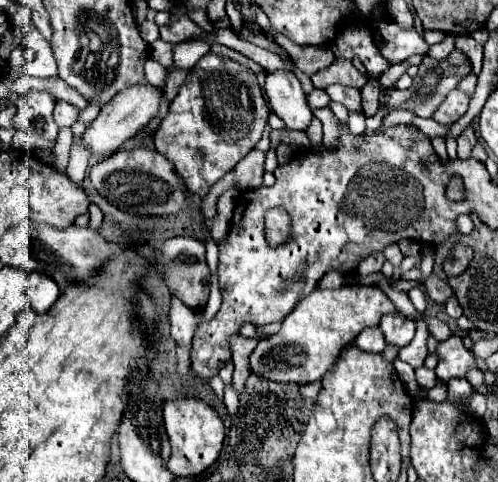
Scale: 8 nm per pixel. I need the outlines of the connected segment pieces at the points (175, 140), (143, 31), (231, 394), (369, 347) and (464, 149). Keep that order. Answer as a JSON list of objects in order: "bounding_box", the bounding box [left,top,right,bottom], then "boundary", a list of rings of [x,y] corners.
[{"bounding_box":[154,52,270,196],"boundary":[[[208,52],[188,72],[170,112],[154,134],[154,144],[176,166],[186,188],[206,196],[210,186],[230,172],[262,138],[270,108],[258,86],[256,74],[232,58]]]},{"bounding_box":[140,22,160,44],"boundary":[[[142,22],[140,24],[140,36],[142,36],[142,40],[144,42],[148,42],[148,44],[152,44],[154,40],[158,40],[160,36],[158,36],[158,26],[156,26],[156,22]]]},{"bounding_box":[224,386,238,418],"boundary":[[[226,386],[224,404],[226,404],[226,410],[228,410],[230,418],[234,418],[234,416],[236,416],[236,412],[238,412],[238,394],[236,394],[234,386]]]},{"bounding_box":[354,326,386,352],"boundary":[[[376,326],[376,328],[366,328],[366,330],[362,332],[362,336],[356,338],[354,344],[356,344],[362,352],[382,352],[382,350],[386,348],[384,338],[382,338],[382,332],[380,332],[378,326]]]},{"bounding_box":[458,126,476,158],"boundary":[[[468,126],[460,136],[458,136],[458,158],[470,158],[470,152],[472,152],[472,146],[476,144],[476,136],[474,136],[474,130],[472,126]]]}]

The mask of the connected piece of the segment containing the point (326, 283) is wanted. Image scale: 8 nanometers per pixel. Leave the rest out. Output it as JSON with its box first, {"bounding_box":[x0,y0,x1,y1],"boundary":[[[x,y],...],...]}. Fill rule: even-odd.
{"bounding_box":[320,270,346,288],"boundary":[[[330,270],[322,280],[320,280],[320,288],[338,288],[338,286],[344,286],[346,284],[346,278],[340,274],[340,272],[336,272],[336,270]]]}

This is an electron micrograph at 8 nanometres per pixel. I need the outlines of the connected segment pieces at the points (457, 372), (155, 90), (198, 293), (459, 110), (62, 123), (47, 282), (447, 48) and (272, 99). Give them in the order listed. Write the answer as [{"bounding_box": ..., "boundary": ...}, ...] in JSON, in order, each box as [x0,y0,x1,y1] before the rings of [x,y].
[{"bounding_box":[436,334,474,382],"boundary":[[[452,334],[448,340],[438,342],[436,354],[438,354],[436,376],[444,382],[448,382],[454,376],[464,376],[468,368],[474,366],[474,356],[466,350],[458,334]]]},{"bounding_box":[84,84,162,156],"boundary":[[[140,84],[138,88],[126,88],[126,92],[118,92],[110,104],[104,104],[98,118],[88,126],[84,132],[84,142],[88,150],[96,156],[110,156],[114,154],[126,140],[134,138],[136,132],[148,124],[150,118],[156,116],[158,112],[158,100],[160,100],[162,88],[152,86],[152,84]]]},{"bounding_box":[164,236,210,312],"boundary":[[[180,236],[180,238],[170,238],[164,242],[164,266],[166,266],[166,274],[164,274],[164,282],[170,288],[170,292],[174,292],[178,298],[182,298],[182,302],[198,312],[198,308],[206,308],[208,302],[208,294],[210,294],[210,270],[206,264],[206,256],[204,256],[204,244],[196,238],[188,238],[188,236]]]},{"bounding_box":[434,90,470,126],"boundary":[[[452,90],[446,96],[446,100],[440,104],[438,112],[434,112],[434,120],[442,126],[452,126],[460,116],[466,114],[468,102],[470,102],[470,96],[466,96],[460,90]]]},{"bounding_box":[54,100,80,128],"boundary":[[[58,100],[54,108],[54,122],[58,124],[58,128],[70,128],[78,120],[78,114],[80,114],[78,108],[74,108],[68,102]]]},{"bounding_box":[28,272,60,314],"boundary":[[[30,272],[28,282],[30,306],[38,314],[44,314],[58,300],[60,288],[58,284],[54,284],[54,280],[50,280],[50,276],[42,276],[42,272]]]},{"bounding_box":[427,35,455,60],"boundary":[[[446,35],[442,42],[430,46],[427,54],[437,60],[446,58],[455,48],[454,40],[454,36]]]},{"bounding_box":[264,72,312,130],"boundary":[[[274,72],[266,74],[264,86],[270,108],[284,120],[288,130],[306,130],[312,122],[312,110],[306,104],[306,94],[294,74]]]}]

